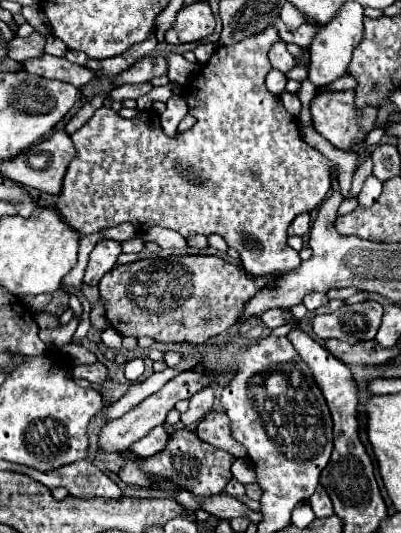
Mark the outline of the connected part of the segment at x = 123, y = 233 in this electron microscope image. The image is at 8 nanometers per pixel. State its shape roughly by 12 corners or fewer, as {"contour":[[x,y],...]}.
{"contour":[[133,225],[119,227],[101,231],[107,239],[125,241],[135,235]]}

